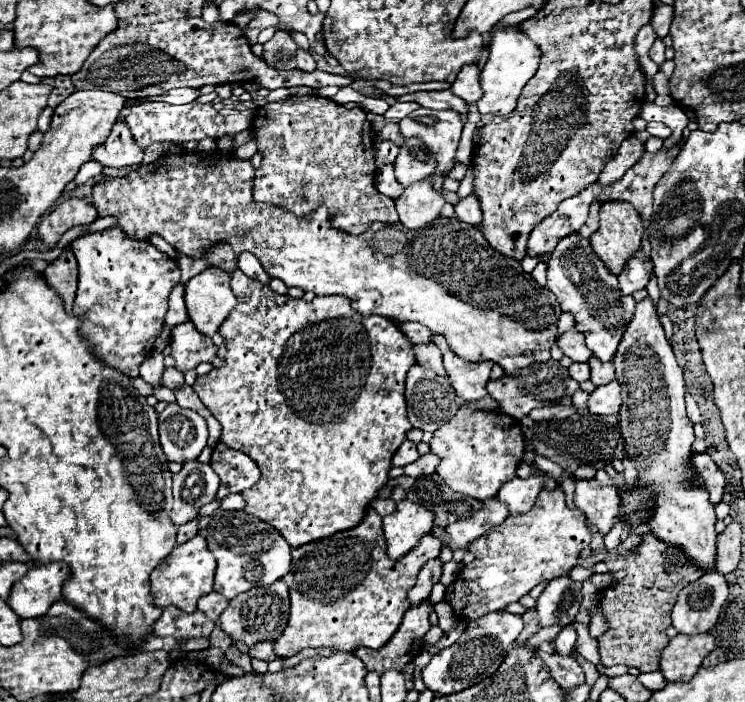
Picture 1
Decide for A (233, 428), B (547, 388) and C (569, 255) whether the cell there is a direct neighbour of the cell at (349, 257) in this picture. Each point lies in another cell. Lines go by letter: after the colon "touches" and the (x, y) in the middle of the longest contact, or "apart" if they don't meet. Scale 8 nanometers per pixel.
A: touches (355, 309)
B: touches (527, 366)
C: touches (555, 297)

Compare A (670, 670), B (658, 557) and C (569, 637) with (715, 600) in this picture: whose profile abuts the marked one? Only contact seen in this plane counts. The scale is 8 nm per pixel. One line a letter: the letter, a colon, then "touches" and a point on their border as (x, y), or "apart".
A: touches (693, 634)
B: touches (677, 596)
C: apart

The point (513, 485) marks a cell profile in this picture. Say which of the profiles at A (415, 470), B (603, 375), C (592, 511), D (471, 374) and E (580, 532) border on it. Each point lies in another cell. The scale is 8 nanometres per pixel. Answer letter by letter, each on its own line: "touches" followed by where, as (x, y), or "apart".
A: apart
B: apart
C: apart
D: apart
E: touches (531, 506)

